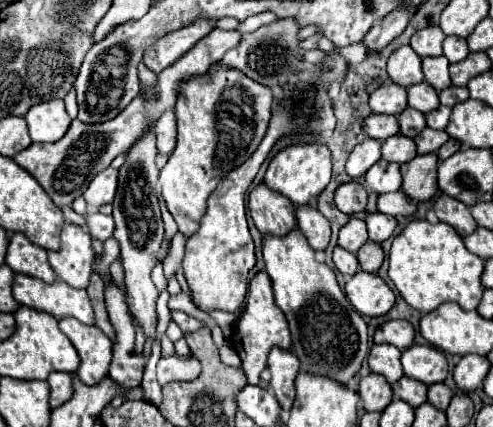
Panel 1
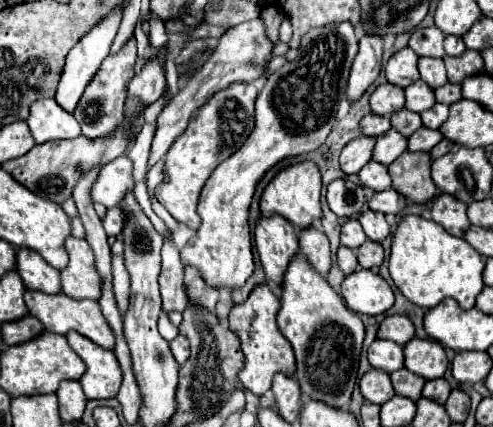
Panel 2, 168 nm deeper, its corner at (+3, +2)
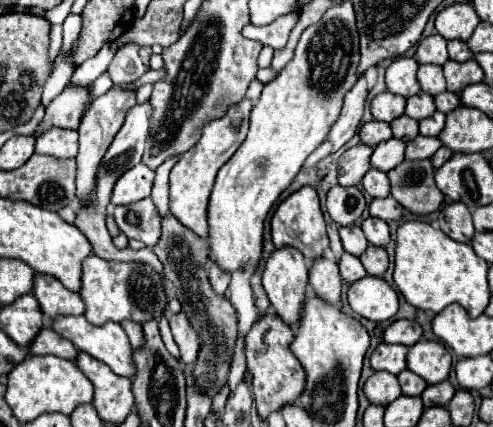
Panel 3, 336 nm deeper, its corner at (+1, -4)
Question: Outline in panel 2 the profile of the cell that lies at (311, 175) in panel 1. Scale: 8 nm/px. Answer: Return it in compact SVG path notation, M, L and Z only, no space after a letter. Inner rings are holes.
M304 161L304 163L296 163L284 171L280 171L270 185L264 189L264 195L260 199L260 211L264 217L272 217L272 215L280 215L286 221L290 221L296 229L308 229L312 227L314 219L322 219L322 209L320 209L320 171L316 167L316 163L312 161Z

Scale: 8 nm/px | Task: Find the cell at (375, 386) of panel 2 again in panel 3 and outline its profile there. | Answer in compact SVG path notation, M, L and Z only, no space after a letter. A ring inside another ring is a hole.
M376 371L374 375L368 377L368 381L364 383L364 395L372 405L382 405L386 407L388 403L392 403L394 399L398 399L400 393L400 385L396 375L390 373L382 373Z

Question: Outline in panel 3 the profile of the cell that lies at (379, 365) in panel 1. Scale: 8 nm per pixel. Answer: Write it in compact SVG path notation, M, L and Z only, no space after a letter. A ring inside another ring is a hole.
M380 343L370 355L370 365L374 371L388 371L392 375L398 375L406 369L406 353L408 347L404 345Z

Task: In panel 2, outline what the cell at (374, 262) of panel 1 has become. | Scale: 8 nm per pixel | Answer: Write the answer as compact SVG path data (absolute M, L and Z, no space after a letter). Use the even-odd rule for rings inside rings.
M370 239L364 241L364 245L358 247L356 255L358 255L358 263L360 263L362 269L376 269L384 261L382 245L376 243L376 241L370 241Z

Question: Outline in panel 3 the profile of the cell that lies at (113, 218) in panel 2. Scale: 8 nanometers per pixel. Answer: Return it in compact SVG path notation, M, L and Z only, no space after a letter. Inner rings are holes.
M150 197L124 207L116 207L114 219L118 229L128 239L138 239L148 247L154 247L160 239L160 215L156 213Z

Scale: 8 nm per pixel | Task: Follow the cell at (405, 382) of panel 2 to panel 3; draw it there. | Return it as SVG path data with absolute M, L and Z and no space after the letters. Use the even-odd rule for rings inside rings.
M408 369L398 373L398 381L402 387L402 395L408 395L408 397L420 397L422 391L428 387L428 383L422 377L418 377L416 373L412 373Z

